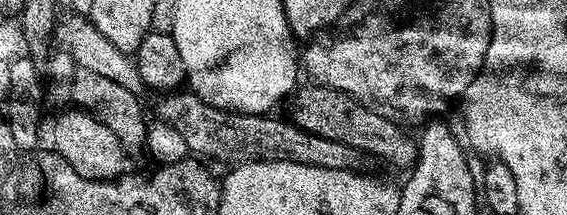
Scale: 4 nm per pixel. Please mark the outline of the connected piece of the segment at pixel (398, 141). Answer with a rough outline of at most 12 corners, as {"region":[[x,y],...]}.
{"region":[[308,83],[292,124],[411,170],[420,147],[403,125],[346,91]]}

